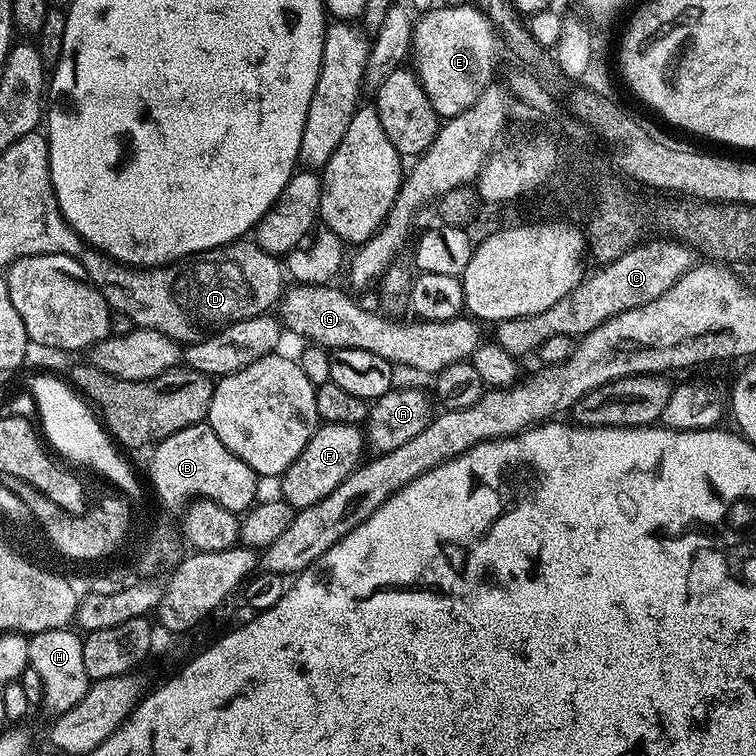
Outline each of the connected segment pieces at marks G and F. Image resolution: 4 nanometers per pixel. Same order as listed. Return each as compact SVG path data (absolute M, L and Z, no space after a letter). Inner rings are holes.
M296 284L283 293L278 305L278 316L283 327L296 336L305 336L305 341L329 350L353 348L370 350L389 360L394 366L413 368L416 372L435 374L456 362L471 361L480 349L481 325L475 319L461 314L454 320L434 322L413 319L413 324L404 320L387 320L380 312L362 310L355 295L347 296L342 289L327 284Z
M321 423L310 442L302 446L302 454L298 454L298 458L294 458L283 476L279 477L279 495L295 510L314 506L314 502L322 502L322 498L333 492L361 463L365 455L364 448L366 436L357 425Z

